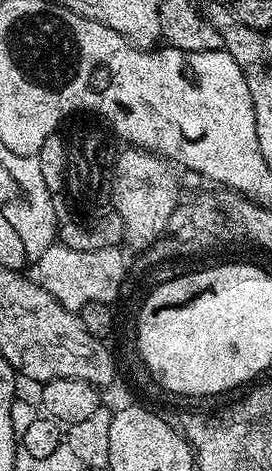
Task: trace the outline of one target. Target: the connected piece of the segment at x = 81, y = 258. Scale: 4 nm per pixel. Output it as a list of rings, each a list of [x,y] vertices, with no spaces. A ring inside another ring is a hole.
[[[54,245],[51,249],[40,252],[37,259],[36,282],[43,290],[51,293],[59,305],[68,311],[80,313],[83,305],[92,303],[112,304],[113,298],[122,294],[125,283],[125,255],[121,247],[107,249],[71,249]]]

